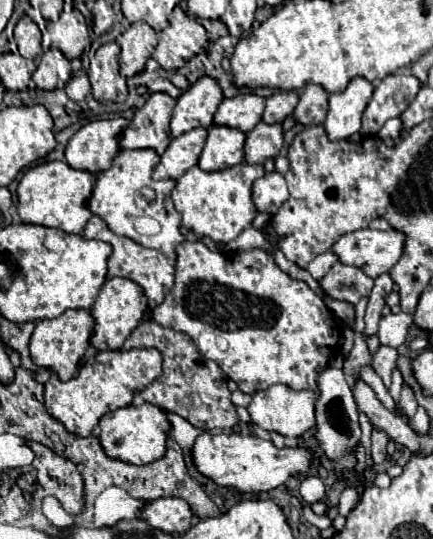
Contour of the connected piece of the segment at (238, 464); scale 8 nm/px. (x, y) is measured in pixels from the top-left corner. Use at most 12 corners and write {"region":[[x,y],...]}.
{"region":[[203,433],[197,469],[261,493],[307,473],[307,447],[241,433]]}

